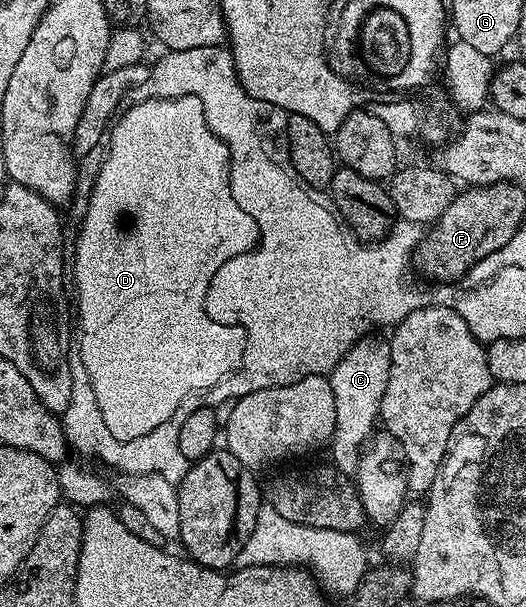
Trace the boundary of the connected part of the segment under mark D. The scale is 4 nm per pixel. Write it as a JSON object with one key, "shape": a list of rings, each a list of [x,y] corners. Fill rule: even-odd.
{"shape":[[[181,95],[175,99],[149,99],[137,103],[135,107],[126,107],[117,116],[108,135],[110,148],[106,151],[106,160],[94,179],[94,188],[90,191],[90,204],[86,207],[86,216],[82,219],[82,228],[78,231],[78,240],[72,243],[72,287],[78,290],[78,311],[76,307],[76,323],[82,326],[82,336],[78,339],[76,354],[84,361],[84,369],[88,373],[88,381],[92,385],[92,393],[96,393],[96,405],[100,409],[100,417],[104,417],[104,425],[116,441],[132,441],[144,434],[152,432],[164,421],[168,421],[176,409],[188,398],[205,393],[212,385],[221,383],[226,375],[233,375],[243,359],[246,358],[246,330],[233,322],[221,323],[213,319],[206,306],[208,285],[216,277],[216,269],[228,261],[237,248],[241,252],[253,251],[259,242],[258,226],[232,197],[230,189],[230,150],[228,145],[208,125],[204,117],[204,105],[200,105],[200,97]]]}

